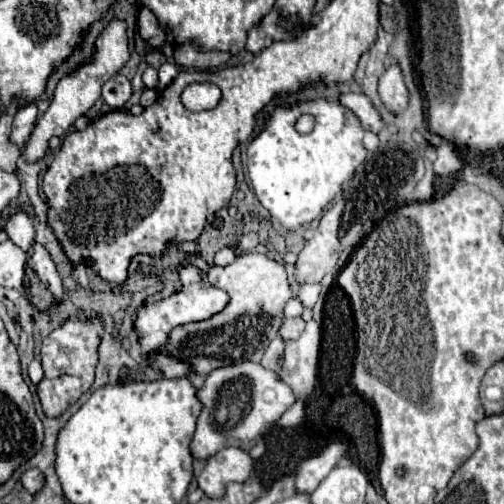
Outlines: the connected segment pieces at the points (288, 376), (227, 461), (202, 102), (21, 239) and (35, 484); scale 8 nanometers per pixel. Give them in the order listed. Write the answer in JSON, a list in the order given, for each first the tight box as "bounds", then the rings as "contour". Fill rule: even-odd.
[{"bounds":[277,319,321,399],"contour":[[[312,319],[299,339],[285,341],[285,361],[277,377],[293,389],[297,399],[307,399],[319,384],[321,340],[321,324]]]},{"bounds":[199,447,253,497],"contour":[[[225,447],[207,459],[199,475],[199,487],[209,497],[223,495],[223,487],[231,481],[247,481],[253,469],[253,459],[239,447]]]},{"bounds":[181,83,221,111],"contour":[[[193,83],[188,85],[181,94],[181,101],[189,111],[211,109],[219,103],[221,91],[212,83]]]},{"bounds":[5,213,35,251],"contour":[[[25,213],[11,215],[11,219],[5,225],[5,233],[23,251],[27,251],[27,247],[31,247],[33,239],[35,239],[35,227],[33,227],[31,219]]]},{"bounds":[21,469,45,495],"contour":[[[29,469],[29,471],[23,473],[21,483],[23,483],[23,487],[25,487],[31,495],[37,495],[37,493],[43,489],[43,485],[45,485],[45,475],[43,475],[39,469]]]}]

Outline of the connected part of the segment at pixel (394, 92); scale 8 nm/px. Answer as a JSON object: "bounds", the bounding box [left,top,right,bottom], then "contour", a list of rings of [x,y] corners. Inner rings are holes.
{"bounds":[379,63,409,113],"contour":[[[395,63],[391,65],[379,79],[379,95],[381,101],[385,103],[387,109],[391,109],[393,113],[401,113],[407,103],[409,103],[409,91],[407,85],[403,81],[403,73],[401,67]]]}

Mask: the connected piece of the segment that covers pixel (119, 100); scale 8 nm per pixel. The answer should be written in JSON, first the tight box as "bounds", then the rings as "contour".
{"bounds":[103,73,133,109],"contour":[[[121,73],[115,75],[115,77],[111,77],[103,85],[103,99],[113,109],[123,109],[123,105],[129,101],[131,93],[133,93],[131,81],[125,75],[121,75]]]}

